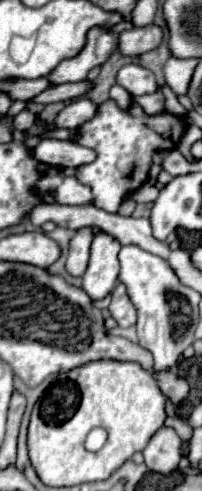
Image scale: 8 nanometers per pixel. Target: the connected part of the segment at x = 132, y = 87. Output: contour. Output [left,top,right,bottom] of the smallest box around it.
[116,64,158,98]

